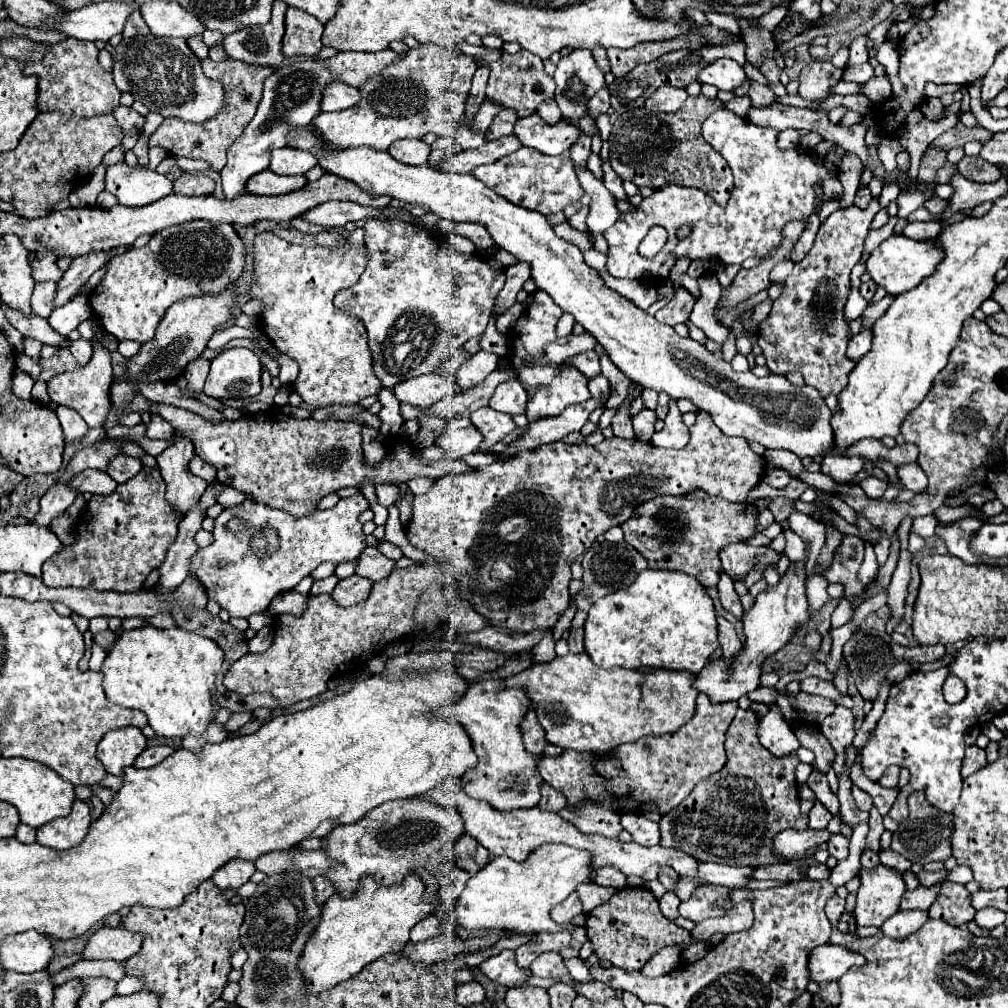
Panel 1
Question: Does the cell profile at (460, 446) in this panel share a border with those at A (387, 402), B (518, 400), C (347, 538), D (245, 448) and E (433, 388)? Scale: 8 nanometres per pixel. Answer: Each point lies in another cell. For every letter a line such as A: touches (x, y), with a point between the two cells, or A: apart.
A: apart
B: apart
C: apart
D: touches (452, 460)
E: apart

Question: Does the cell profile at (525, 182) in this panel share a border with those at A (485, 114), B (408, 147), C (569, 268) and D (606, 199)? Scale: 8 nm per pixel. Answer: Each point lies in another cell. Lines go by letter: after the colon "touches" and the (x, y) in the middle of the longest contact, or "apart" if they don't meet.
A: apart
B: apart
C: touches (506, 197)
D: touches (579, 182)

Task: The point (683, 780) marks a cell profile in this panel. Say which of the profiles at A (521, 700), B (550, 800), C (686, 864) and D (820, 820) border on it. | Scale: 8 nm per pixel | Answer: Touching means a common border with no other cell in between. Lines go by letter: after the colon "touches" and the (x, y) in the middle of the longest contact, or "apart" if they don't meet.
A: touches (539, 770)
B: touches (558, 792)
C: apart
D: apart

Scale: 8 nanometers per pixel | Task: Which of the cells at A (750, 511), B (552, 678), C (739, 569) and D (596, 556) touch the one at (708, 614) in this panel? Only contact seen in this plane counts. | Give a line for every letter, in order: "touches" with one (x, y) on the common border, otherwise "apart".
A: touches (679, 572)
B: touches (636, 668)
C: apart
D: touches (617, 590)

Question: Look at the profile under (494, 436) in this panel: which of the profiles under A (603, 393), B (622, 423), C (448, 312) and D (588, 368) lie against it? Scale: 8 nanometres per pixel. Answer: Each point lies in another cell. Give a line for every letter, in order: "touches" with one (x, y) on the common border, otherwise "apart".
A: apart
B: apart
C: apart
D: apart

